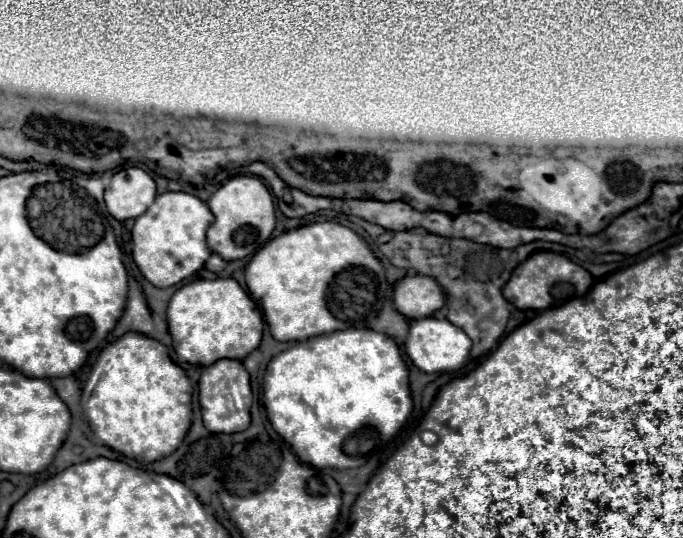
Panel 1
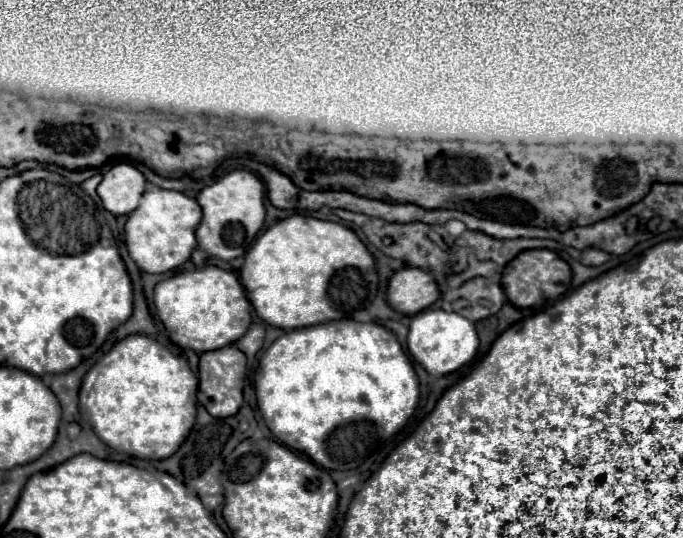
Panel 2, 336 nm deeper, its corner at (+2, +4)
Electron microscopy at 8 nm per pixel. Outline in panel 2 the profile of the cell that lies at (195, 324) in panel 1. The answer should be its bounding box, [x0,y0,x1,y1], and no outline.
[154,266,252,354]

